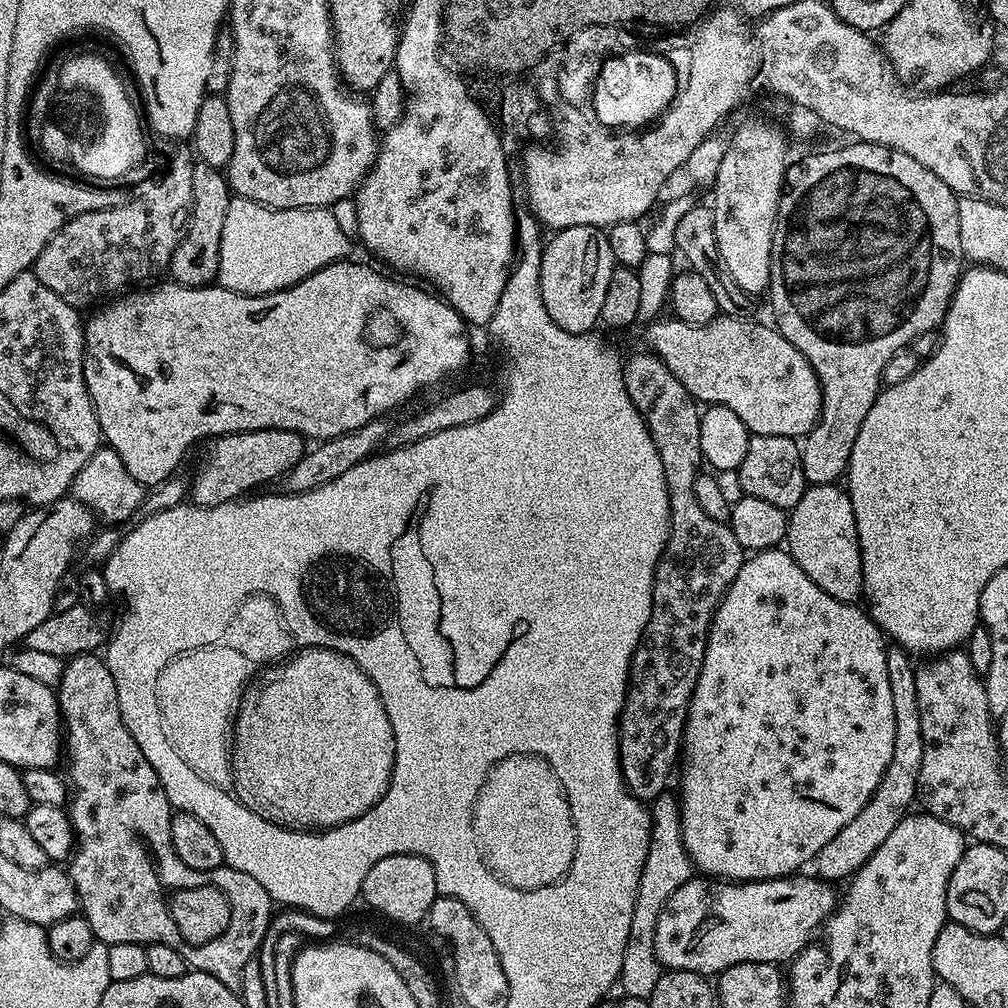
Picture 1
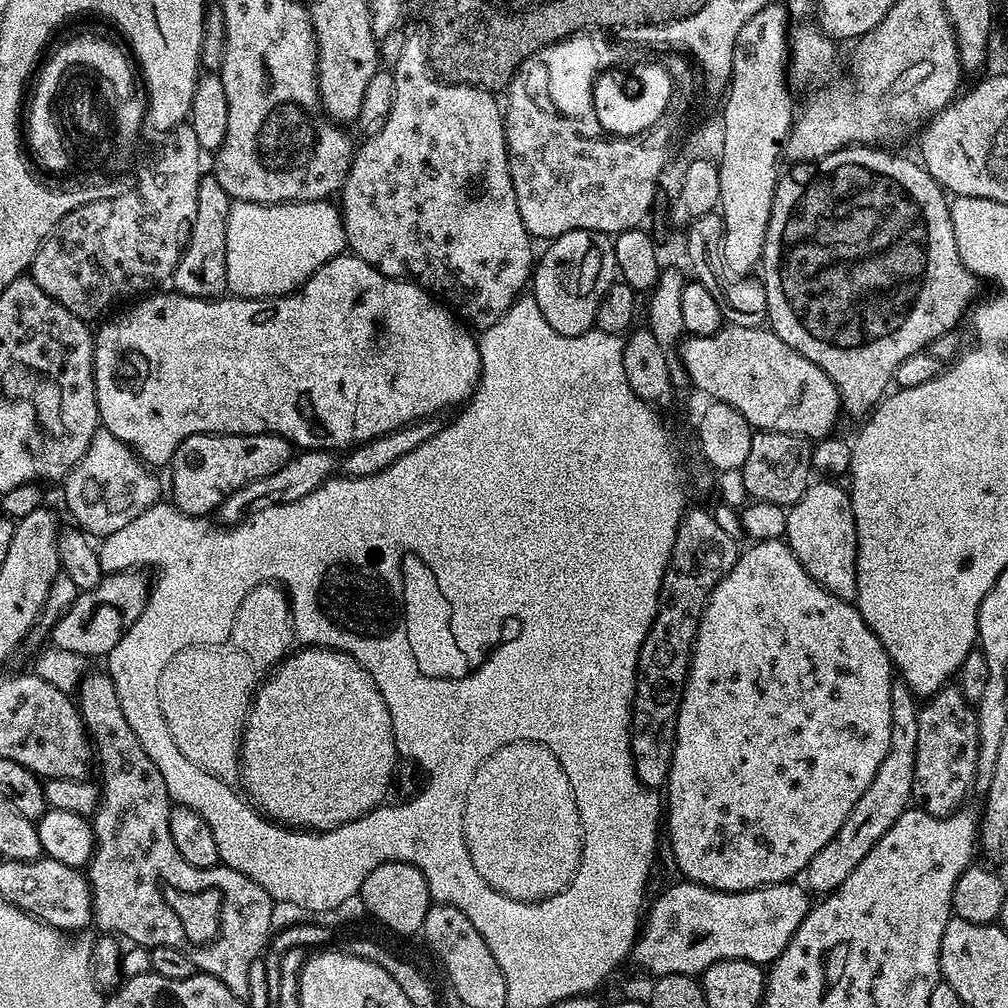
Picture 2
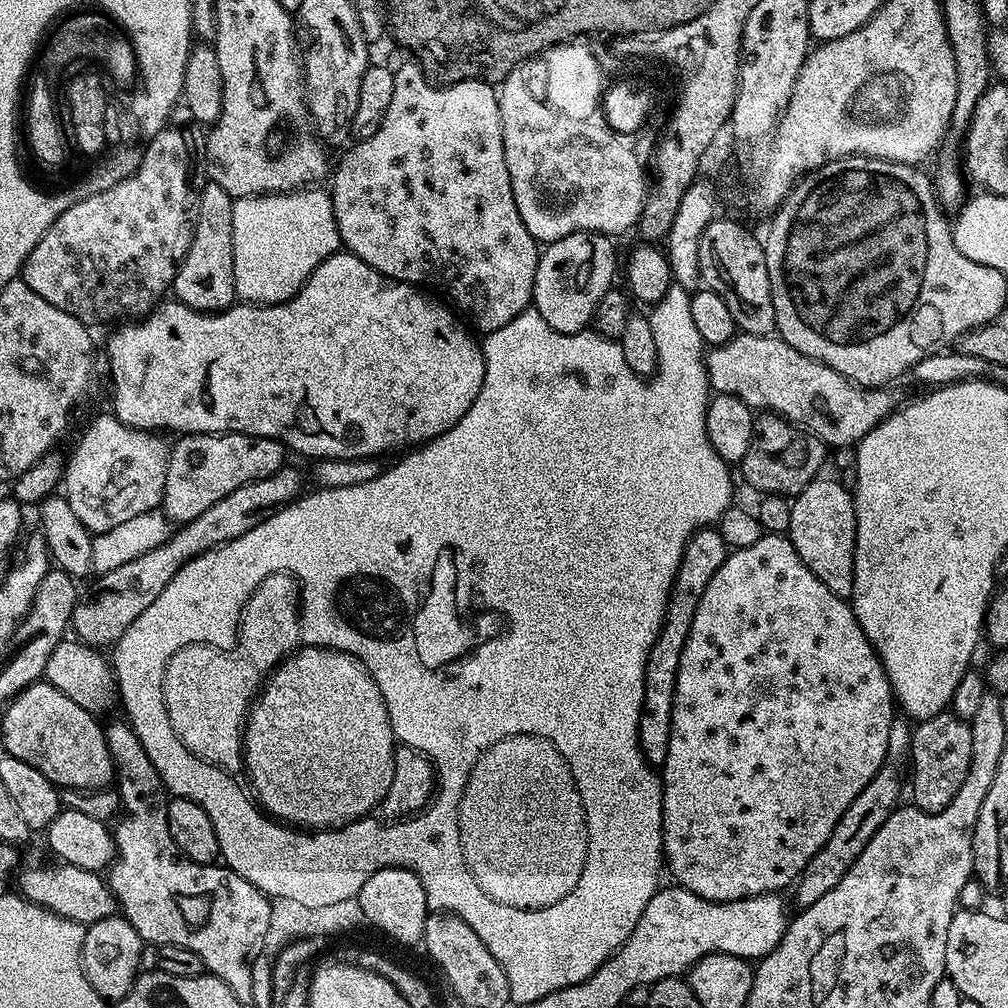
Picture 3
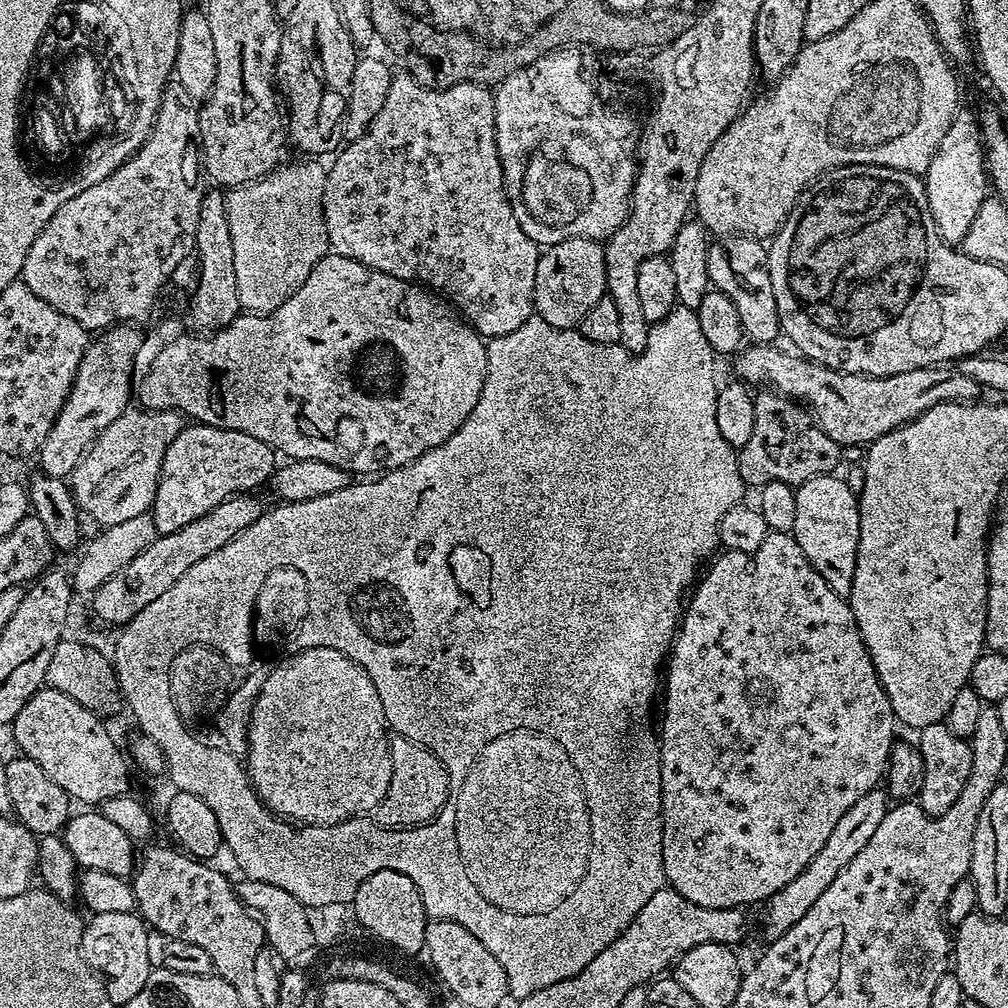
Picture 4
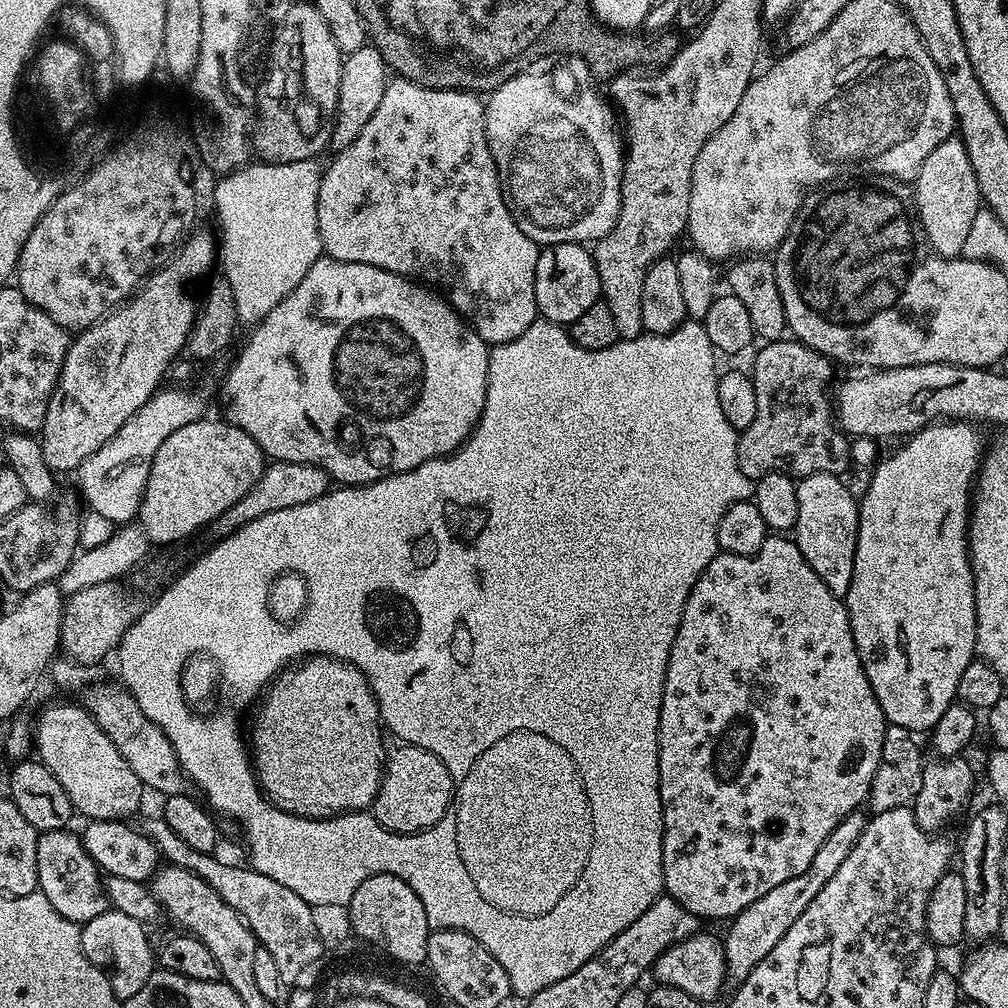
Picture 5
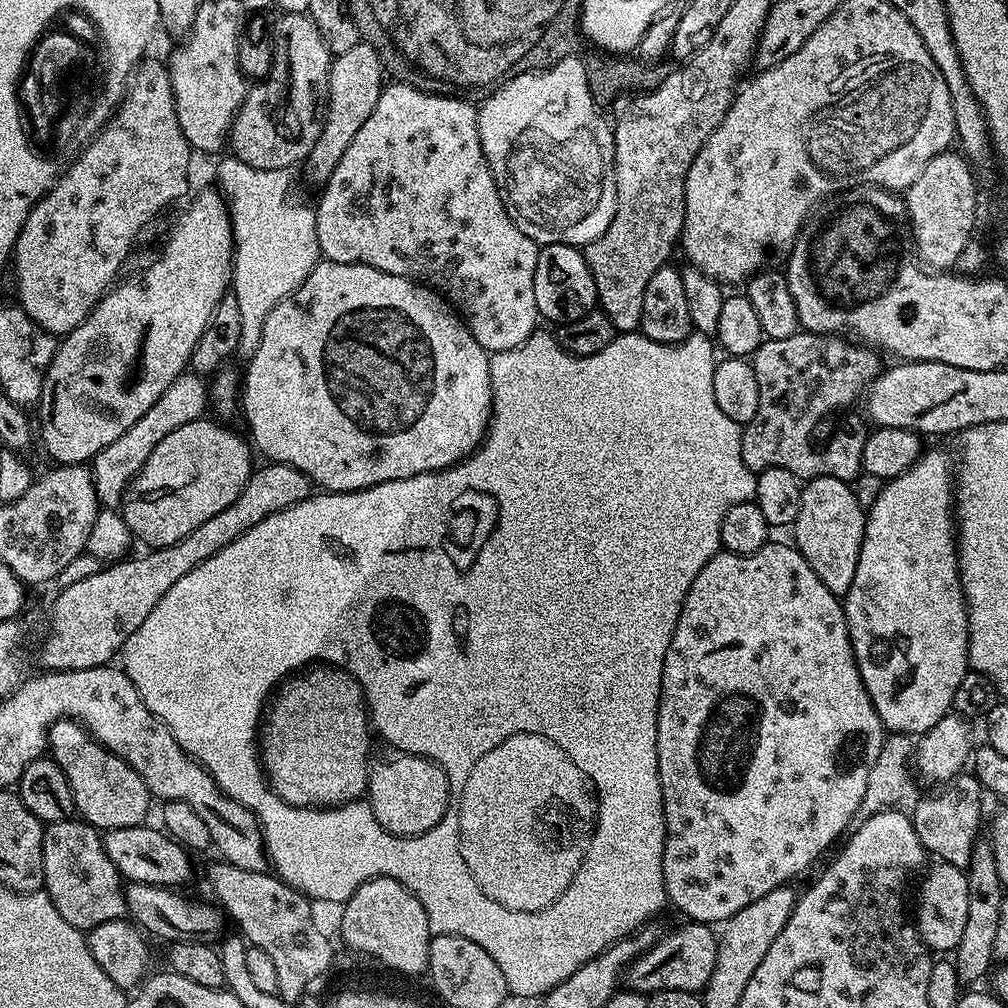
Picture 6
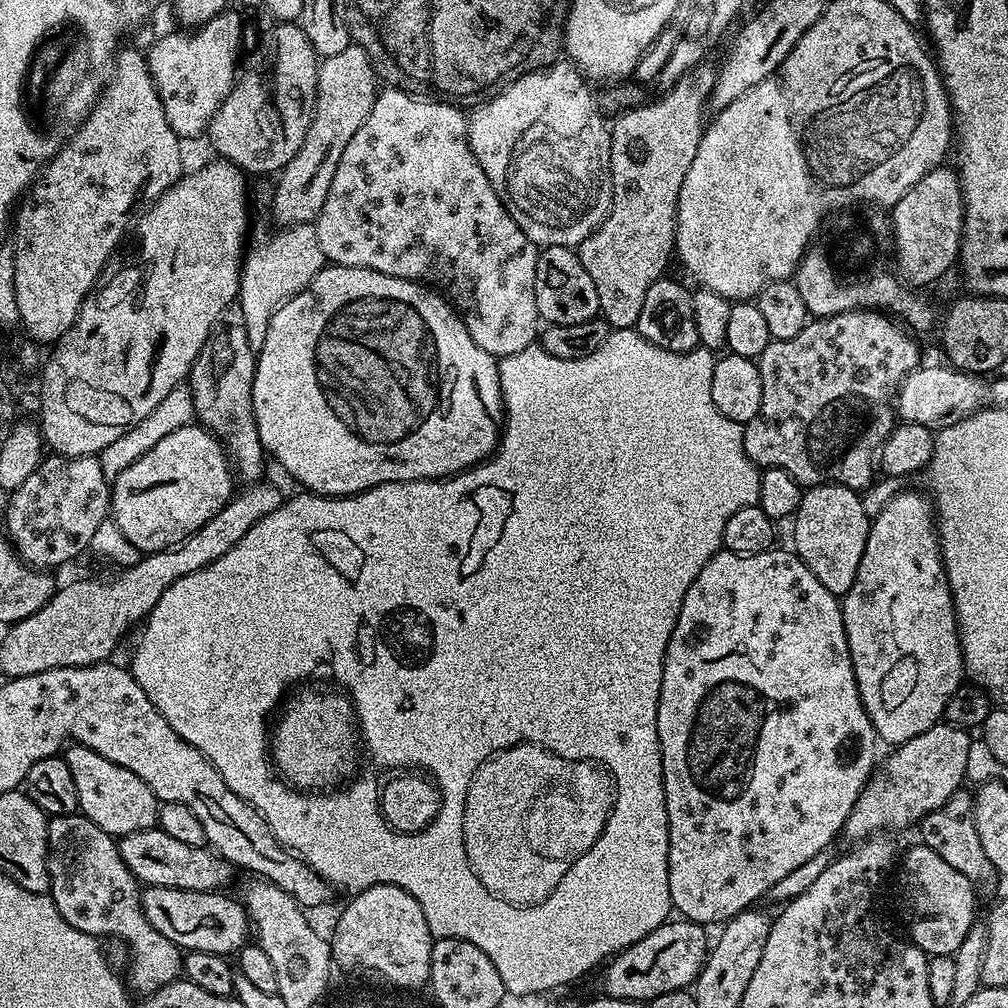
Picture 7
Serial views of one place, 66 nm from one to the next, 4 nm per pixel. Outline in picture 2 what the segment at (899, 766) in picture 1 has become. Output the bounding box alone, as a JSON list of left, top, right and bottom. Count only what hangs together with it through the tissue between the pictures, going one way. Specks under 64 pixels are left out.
[802,679,918,894]

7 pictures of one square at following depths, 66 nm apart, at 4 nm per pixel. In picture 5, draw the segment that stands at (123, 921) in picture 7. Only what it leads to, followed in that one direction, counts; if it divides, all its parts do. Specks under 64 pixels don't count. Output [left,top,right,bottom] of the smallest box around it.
[38,828,110,925]

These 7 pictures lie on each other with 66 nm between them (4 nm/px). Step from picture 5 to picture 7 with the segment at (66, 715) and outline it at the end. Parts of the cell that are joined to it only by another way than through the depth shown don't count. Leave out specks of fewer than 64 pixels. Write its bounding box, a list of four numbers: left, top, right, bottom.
[62,742,157,838]

